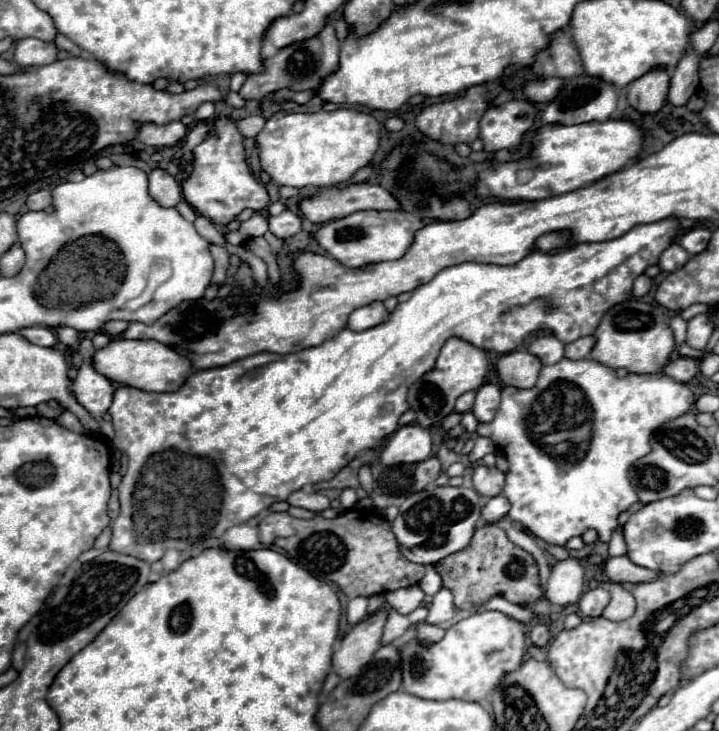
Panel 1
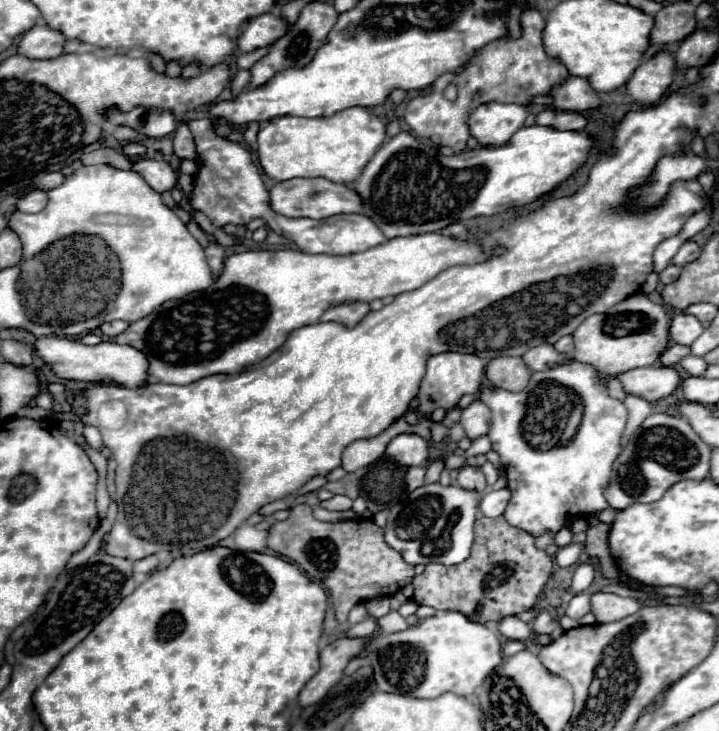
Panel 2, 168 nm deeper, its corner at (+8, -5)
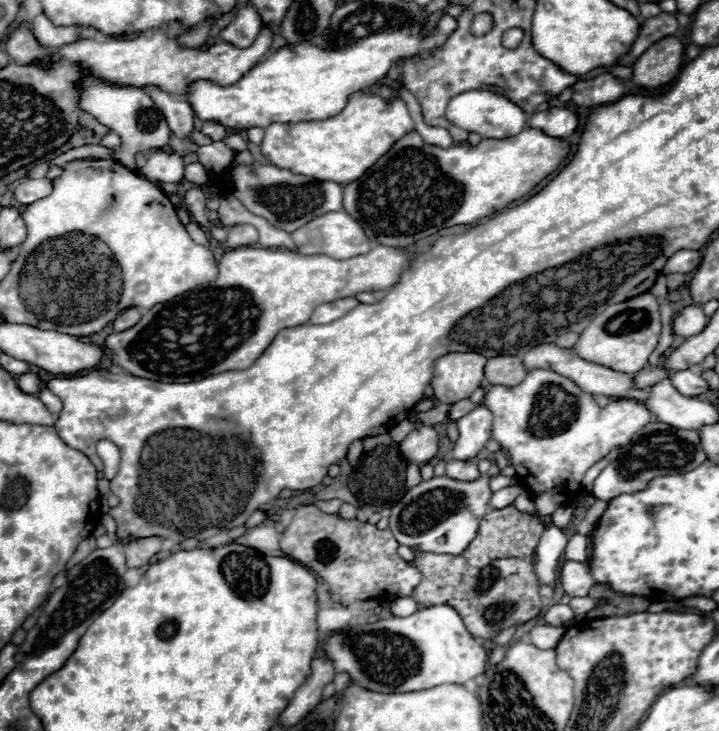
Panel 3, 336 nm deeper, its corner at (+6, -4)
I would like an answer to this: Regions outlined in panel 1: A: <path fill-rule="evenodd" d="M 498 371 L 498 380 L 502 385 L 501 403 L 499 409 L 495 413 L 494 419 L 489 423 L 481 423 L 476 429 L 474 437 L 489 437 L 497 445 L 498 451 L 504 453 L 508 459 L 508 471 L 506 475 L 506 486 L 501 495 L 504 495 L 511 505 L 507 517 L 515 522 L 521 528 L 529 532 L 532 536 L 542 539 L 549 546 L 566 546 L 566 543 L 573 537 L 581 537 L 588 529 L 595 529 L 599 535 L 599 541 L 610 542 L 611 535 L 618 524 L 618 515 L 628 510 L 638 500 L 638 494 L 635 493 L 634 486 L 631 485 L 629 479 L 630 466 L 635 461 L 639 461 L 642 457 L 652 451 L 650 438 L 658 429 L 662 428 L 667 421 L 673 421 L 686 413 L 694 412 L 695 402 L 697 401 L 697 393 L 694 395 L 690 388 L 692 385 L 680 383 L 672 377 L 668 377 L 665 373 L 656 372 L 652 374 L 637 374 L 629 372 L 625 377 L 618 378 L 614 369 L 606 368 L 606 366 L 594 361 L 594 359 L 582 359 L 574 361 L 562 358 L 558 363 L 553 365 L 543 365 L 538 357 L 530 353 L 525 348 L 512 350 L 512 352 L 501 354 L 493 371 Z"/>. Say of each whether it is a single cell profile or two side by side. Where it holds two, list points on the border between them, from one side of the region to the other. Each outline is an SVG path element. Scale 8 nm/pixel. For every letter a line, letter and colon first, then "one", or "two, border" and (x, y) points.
A: two, border (543, 365), (537, 380), (531, 388), (518, 388), (510, 385), (502, 386)

